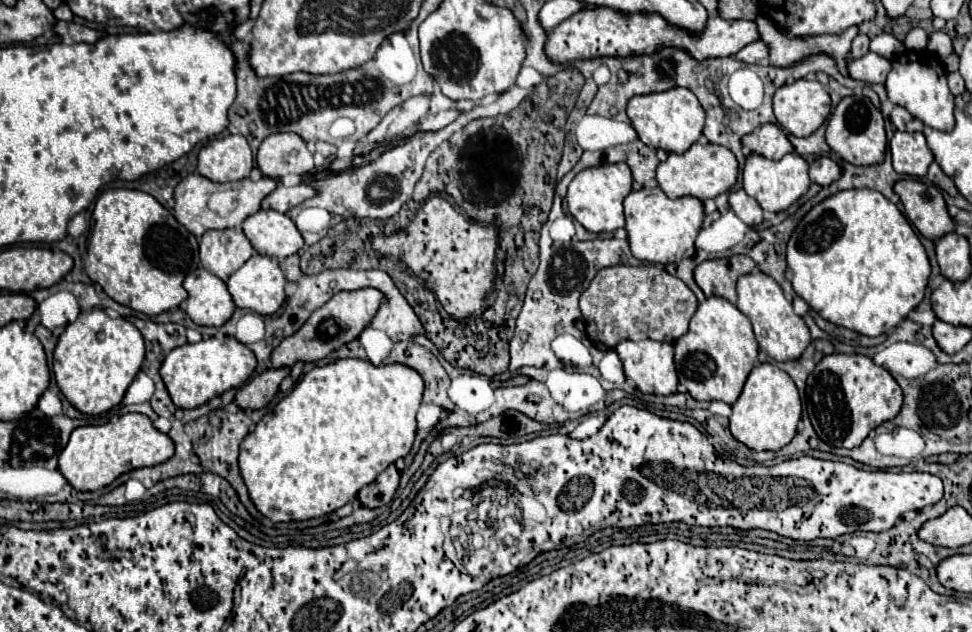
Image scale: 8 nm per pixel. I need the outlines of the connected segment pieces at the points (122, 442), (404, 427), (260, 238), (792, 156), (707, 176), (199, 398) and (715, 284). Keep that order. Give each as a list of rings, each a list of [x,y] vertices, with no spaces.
[[[126,413],[118,421],[104,425],[86,425],[72,431],[66,449],[60,453],[58,469],[76,491],[98,491],[110,485],[122,473],[140,467],[152,467],[174,455],[174,441],[160,433],[150,417],[142,413]]]
[[[338,359],[304,373],[292,393],[274,407],[272,419],[262,417],[240,445],[240,473],[256,509],[274,523],[288,523],[322,517],[354,501],[364,485],[410,453],[422,391],[422,377],[396,363],[376,367],[362,359]]]
[[[260,209],[258,213],[250,215],[244,221],[244,235],[260,255],[276,259],[290,257],[304,245],[294,221],[288,215],[272,209]]]
[[[752,153],[746,159],[744,171],[742,171],[742,179],[744,179],[744,191],[750,197],[754,197],[764,211],[786,211],[810,187],[808,163],[800,155],[796,155],[796,153],[788,153],[780,161],[770,161],[770,159],[764,159],[764,157]]]
[[[694,143],[686,153],[676,155],[670,153],[664,163],[658,165],[658,175],[656,175],[660,189],[670,197],[670,199],[680,199],[686,195],[698,197],[700,201],[704,199],[714,199],[722,193],[728,193],[736,179],[738,179],[738,161],[734,153],[722,145],[700,145]]]
[[[212,337],[208,341],[186,343],[182,347],[172,349],[164,359],[160,375],[174,405],[180,409],[194,409],[208,403],[212,397],[222,395],[228,389],[240,387],[254,373],[254,369],[256,357],[246,345],[242,345],[234,337],[226,337],[224,341]]]
[[[734,255],[726,259],[704,261],[696,267],[694,279],[706,297],[722,297],[736,303],[736,279],[754,271],[756,263],[748,255]]]

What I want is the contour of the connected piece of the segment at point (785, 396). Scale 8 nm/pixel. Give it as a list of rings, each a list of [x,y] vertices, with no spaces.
[[[762,363],[760,367],[752,369],[742,389],[742,395],[732,405],[730,429],[732,435],[750,449],[778,451],[784,445],[788,445],[796,435],[800,415],[802,415],[802,403],[794,381],[788,377],[788,373],[784,373],[776,365]]]

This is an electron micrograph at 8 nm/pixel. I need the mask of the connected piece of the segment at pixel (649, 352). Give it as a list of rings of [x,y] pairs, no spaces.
[[[654,339],[644,341],[622,341],[616,347],[620,361],[624,363],[624,373],[628,379],[636,383],[642,393],[656,393],[656,395],[672,395],[678,387],[678,375],[674,365],[674,347],[670,343],[660,343]]]

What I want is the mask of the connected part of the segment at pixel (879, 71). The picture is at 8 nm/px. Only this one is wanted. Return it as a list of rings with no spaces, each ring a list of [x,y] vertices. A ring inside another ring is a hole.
[[[868,53],[860,59],[852,59],[848,63],[848,69],[850,69],[852,79],[858,79],[864,83],[884,83],[886,75],[892,69],[892,63],[886,57],[880,57],[876,53]]]

